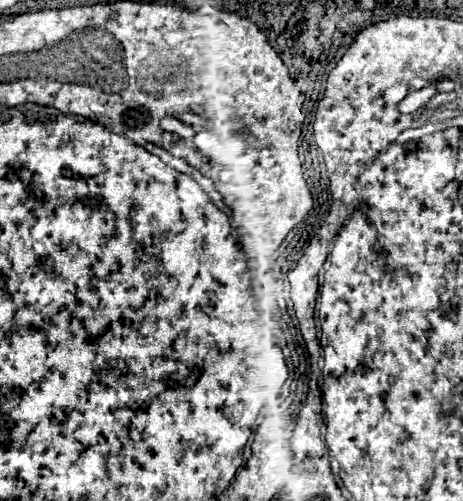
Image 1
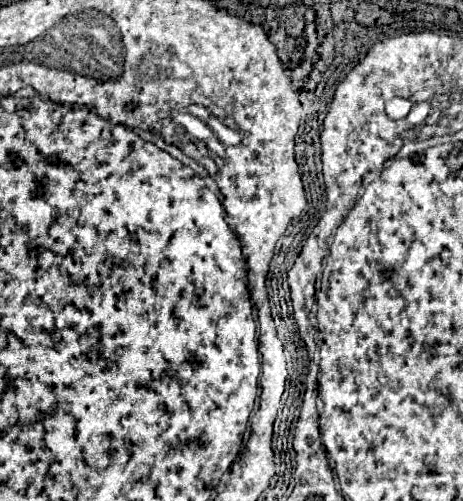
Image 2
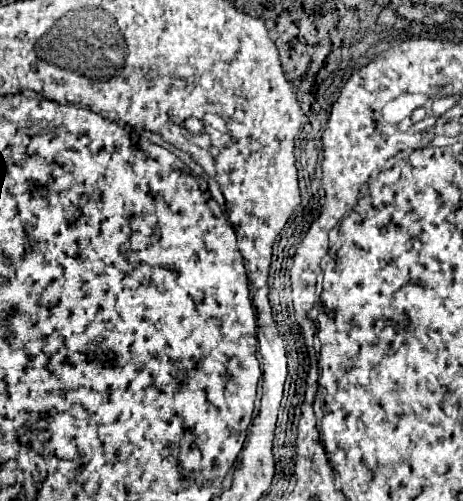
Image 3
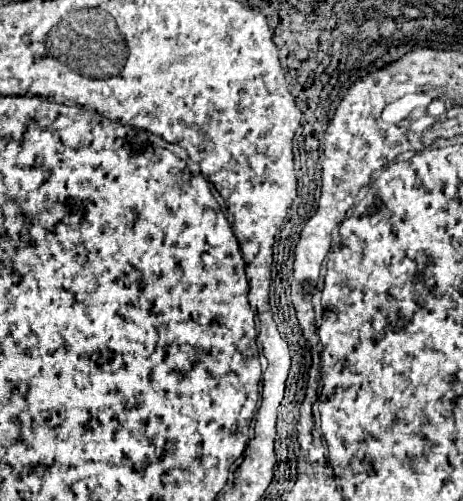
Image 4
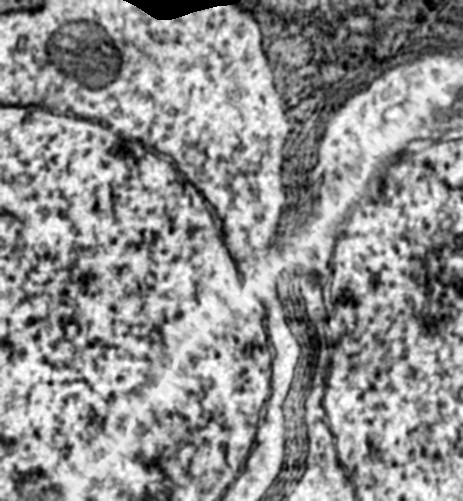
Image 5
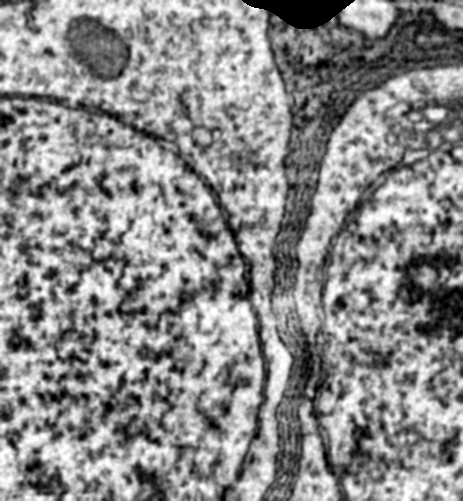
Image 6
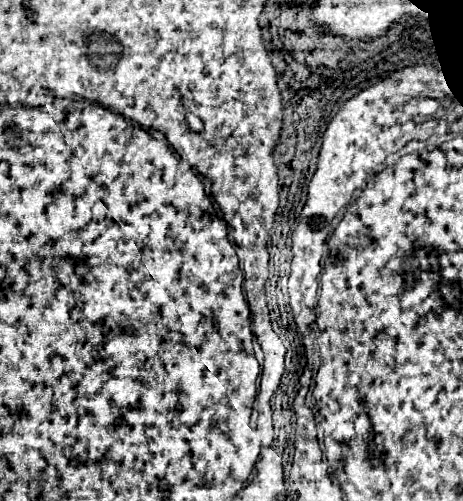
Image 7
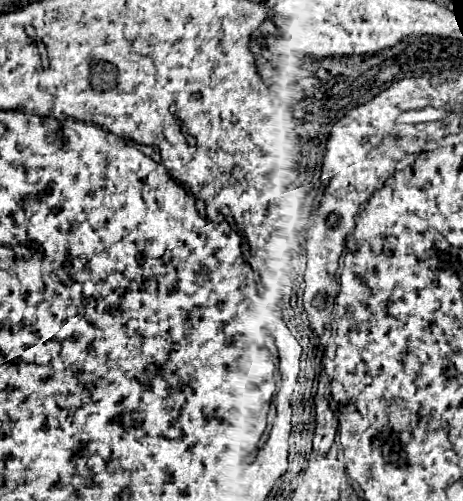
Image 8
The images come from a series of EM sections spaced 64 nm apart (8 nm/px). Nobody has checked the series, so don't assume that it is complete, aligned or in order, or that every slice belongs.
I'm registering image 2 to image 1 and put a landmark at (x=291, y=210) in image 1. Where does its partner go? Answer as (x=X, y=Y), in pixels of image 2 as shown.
(x=288, y=209)

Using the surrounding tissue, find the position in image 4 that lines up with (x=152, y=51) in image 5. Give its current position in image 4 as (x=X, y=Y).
(x=160, y=42)

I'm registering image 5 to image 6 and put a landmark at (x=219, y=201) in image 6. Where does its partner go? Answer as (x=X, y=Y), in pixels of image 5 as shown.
(x=211, y=210)

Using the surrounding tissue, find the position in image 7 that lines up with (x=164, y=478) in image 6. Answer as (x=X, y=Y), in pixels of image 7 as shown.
(x=170, y=487)

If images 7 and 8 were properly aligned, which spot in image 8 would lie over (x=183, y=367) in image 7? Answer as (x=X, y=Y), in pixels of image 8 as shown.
(x=185, y=360)

